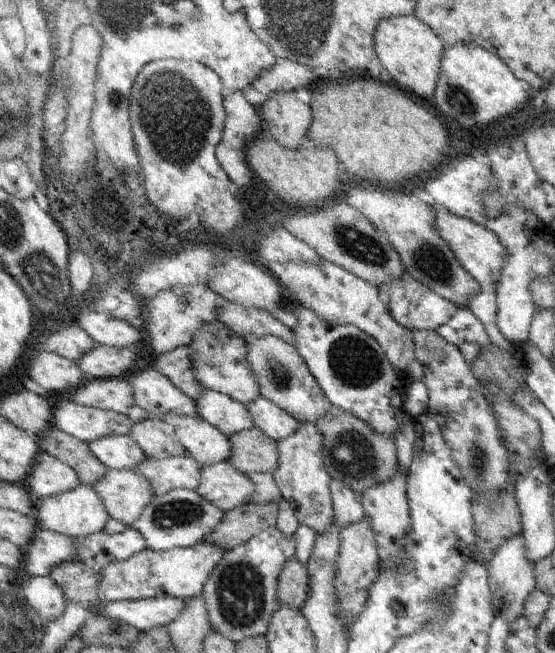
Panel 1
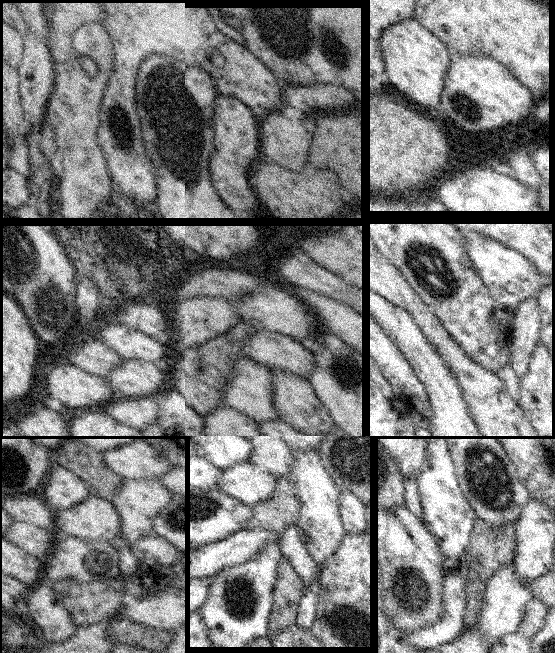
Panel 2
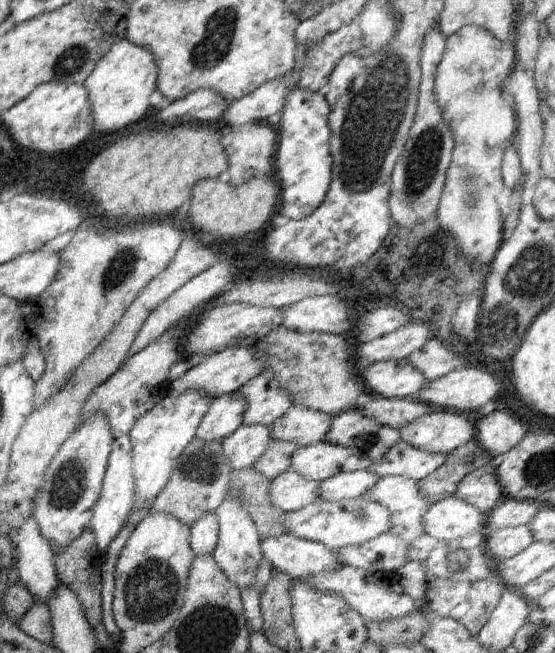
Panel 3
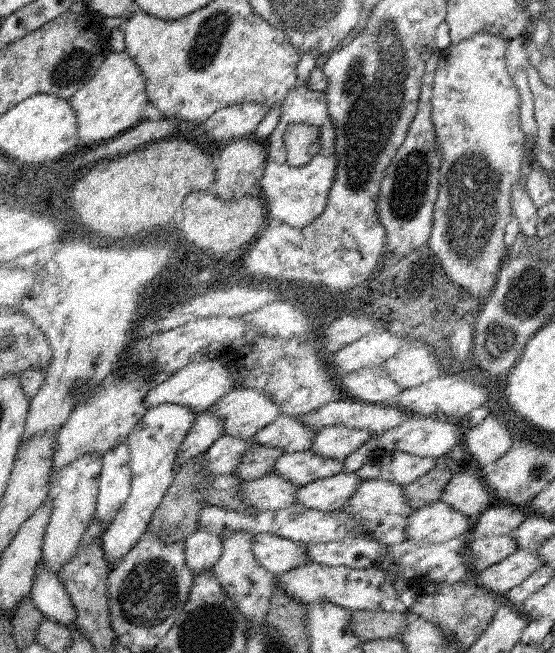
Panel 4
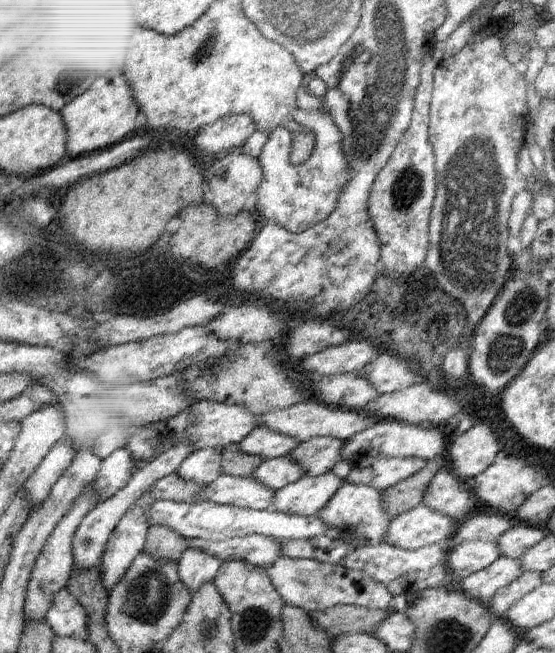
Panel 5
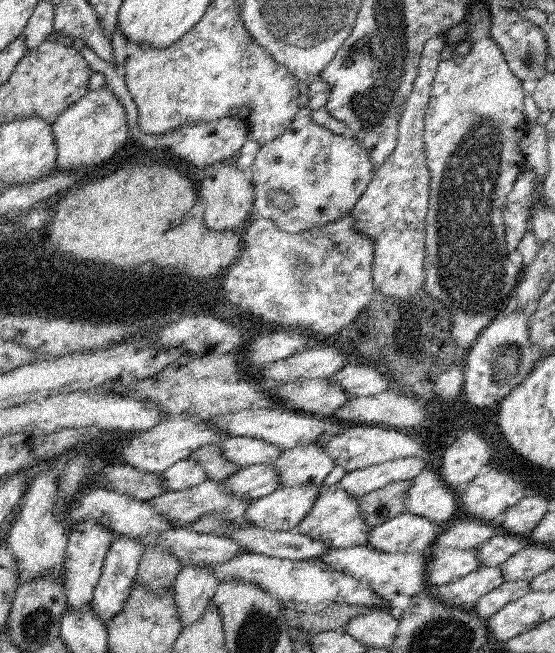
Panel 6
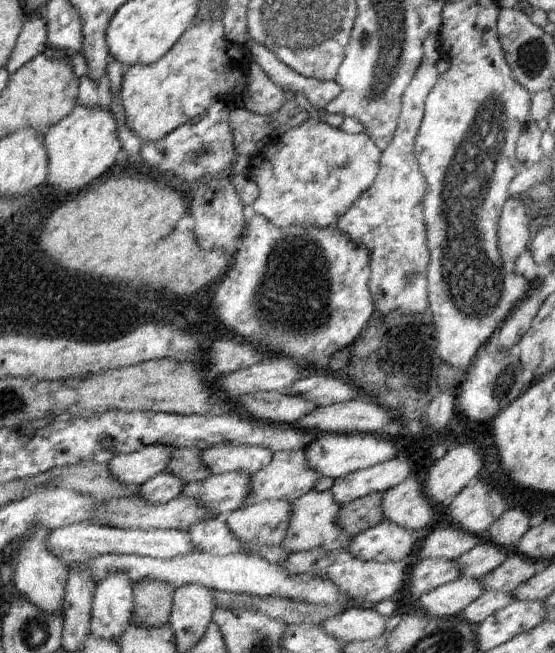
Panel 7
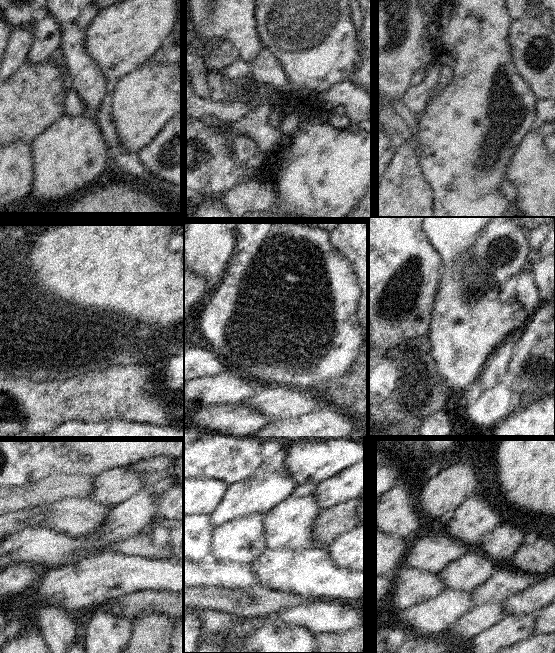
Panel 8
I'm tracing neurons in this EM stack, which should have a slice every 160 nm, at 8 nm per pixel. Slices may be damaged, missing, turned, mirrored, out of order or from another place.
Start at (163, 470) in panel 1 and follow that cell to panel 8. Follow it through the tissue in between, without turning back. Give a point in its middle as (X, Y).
(241, 542)

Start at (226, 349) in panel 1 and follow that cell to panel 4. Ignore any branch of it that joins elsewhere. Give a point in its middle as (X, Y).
(244, 412)

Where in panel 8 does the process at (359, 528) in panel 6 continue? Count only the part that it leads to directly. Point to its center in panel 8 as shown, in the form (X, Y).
(289, 526)

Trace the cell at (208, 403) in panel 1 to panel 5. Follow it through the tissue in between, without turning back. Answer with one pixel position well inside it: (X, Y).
(261, 443)

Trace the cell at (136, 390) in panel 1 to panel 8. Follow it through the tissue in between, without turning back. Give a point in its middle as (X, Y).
(269, 486)

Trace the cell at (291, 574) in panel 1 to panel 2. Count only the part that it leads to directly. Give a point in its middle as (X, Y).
(286, 595)

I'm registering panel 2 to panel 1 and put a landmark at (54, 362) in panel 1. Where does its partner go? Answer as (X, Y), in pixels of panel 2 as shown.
(57, 370)

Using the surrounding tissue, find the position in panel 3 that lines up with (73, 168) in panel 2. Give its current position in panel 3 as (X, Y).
(484, 165)

